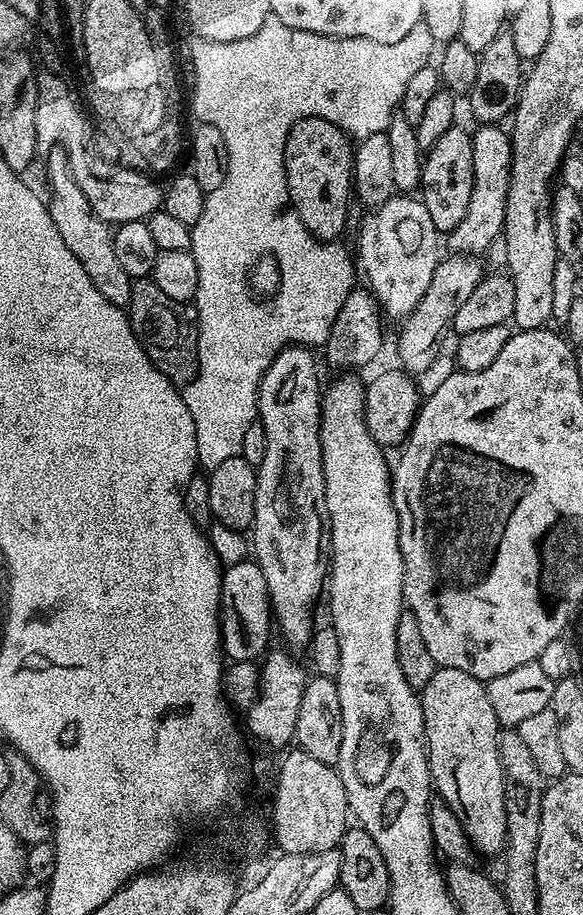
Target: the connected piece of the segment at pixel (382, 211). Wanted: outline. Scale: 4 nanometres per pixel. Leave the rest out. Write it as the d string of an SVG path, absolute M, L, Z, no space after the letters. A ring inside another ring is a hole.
M412 194L394 195L367 215L360 224L360 256L358 252L363 279L368 279L367 287L389 321L407 321L423 305L436 265L441 263L441 233L437 232L423 199Z

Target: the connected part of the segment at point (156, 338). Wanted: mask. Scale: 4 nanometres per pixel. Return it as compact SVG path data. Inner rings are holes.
M150 278L133 279L130 290L130 302L126 305L128 321L134 334L146 350L150 362L171 384L183 386L196 379L198 366L198 338L200 337L200 319L196 317L196 305L189 302L174 302Z

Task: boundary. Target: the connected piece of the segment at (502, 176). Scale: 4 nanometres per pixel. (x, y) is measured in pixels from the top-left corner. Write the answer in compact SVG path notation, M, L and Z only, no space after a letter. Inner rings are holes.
M485 124L477 127L472 132L472 149L474 150L474 190L470 190L470 206L466 206L466 214L462 222L453 232L447 233L446 244L453 249L453 253L461 256L479 257L487 253L490 242L502 235L504 219L506 218L506 194L510 190L510 178L512 177L512 138L503 127L494 124Z

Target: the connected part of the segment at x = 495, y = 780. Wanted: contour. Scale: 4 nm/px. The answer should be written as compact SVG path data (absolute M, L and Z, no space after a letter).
M437 667L419 698L435 795L462 822L477 853L499 857L508 842L504 775L496 741L502 729L494 718L487 687L462 670Z

